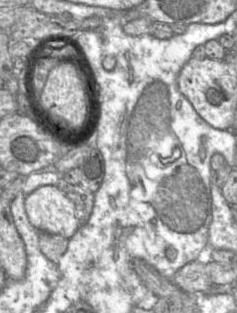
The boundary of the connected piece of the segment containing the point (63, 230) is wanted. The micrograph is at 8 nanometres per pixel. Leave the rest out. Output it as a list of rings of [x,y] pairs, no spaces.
[[[43,185],[25,198],[30,223],[39,231],[70,239],[81,226],[73,201],[57,185]]]

